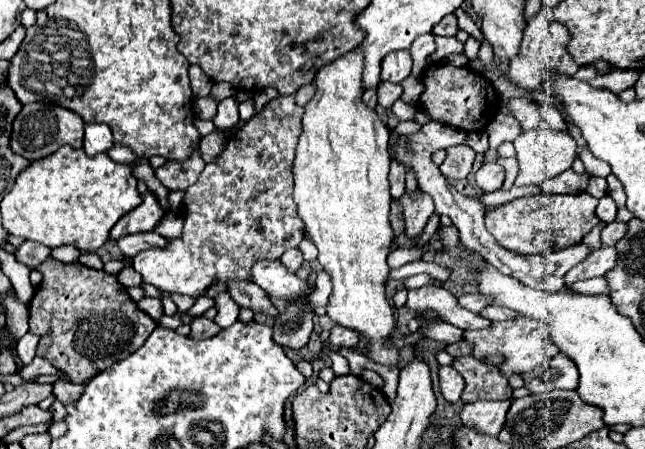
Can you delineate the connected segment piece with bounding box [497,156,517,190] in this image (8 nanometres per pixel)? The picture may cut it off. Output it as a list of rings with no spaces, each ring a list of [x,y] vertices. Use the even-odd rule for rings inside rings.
[[[499,156],[497,162],[499,162],[501,166],[505,166],[505,170],[507,170],[507,178],[505,178],[503,190],[509,190],[509,188],[513,186],[515,176],[517,176],[517,160],[515,160],[515,158],[501,158],[501,156]]]

